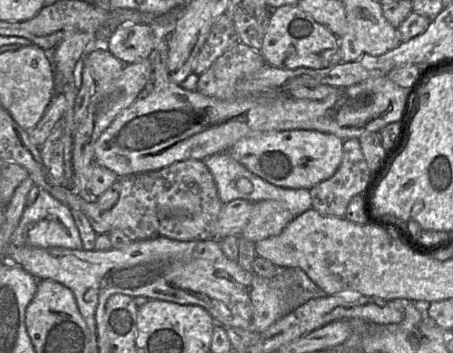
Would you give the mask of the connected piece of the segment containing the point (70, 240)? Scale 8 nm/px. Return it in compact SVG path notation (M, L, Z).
M44 189L39 190L33 204L25 207L19 225L12 236L12 245L29 245L40 248L62 247L73 250L83 248L71 209Z

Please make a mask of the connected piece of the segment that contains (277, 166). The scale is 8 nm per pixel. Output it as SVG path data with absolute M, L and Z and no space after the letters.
M285 130L253 134L240 139L229 154L253 174L276 186L310 190L332 177L343 158L344 140L316 130Z

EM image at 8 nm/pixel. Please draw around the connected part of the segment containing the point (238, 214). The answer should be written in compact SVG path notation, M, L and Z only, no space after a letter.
M235 199L224 204L216 225L214 238L221 240L229 235L240 235L247 225L254 203L245 199Z

